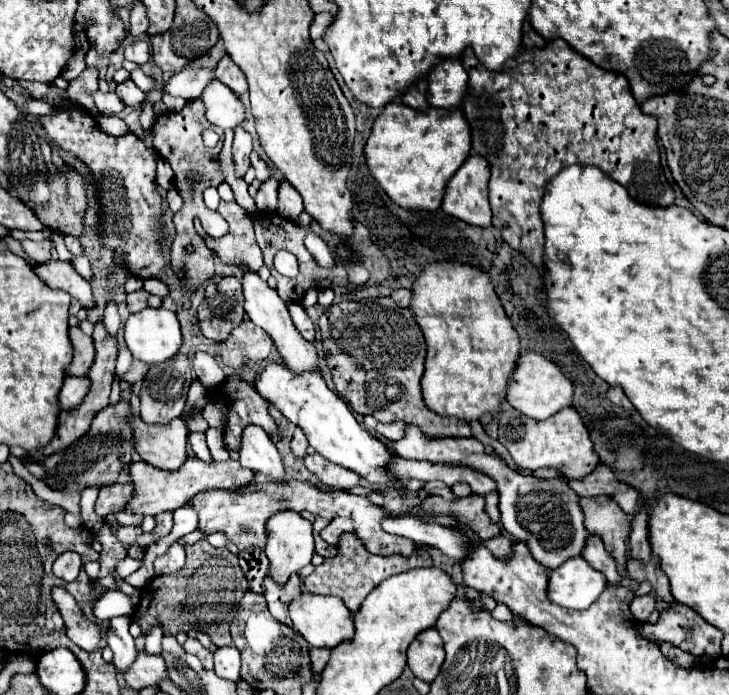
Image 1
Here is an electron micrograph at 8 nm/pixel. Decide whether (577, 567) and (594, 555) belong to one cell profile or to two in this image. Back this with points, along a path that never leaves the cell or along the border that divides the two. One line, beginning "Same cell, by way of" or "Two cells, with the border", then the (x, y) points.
Two cells, with the border (582, 555), (582, 558), (590, 566), (602, 572), (603, 577), (606, 577), (607, 585)

